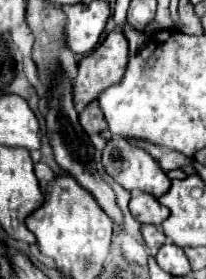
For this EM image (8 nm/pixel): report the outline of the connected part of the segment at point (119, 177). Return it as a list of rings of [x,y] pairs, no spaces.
[[[111,137],[103,149],[103,169],[123,189],[145,191],[161,197],[169,191],[171,181],[147,151],[131,145],[125,137]]]

